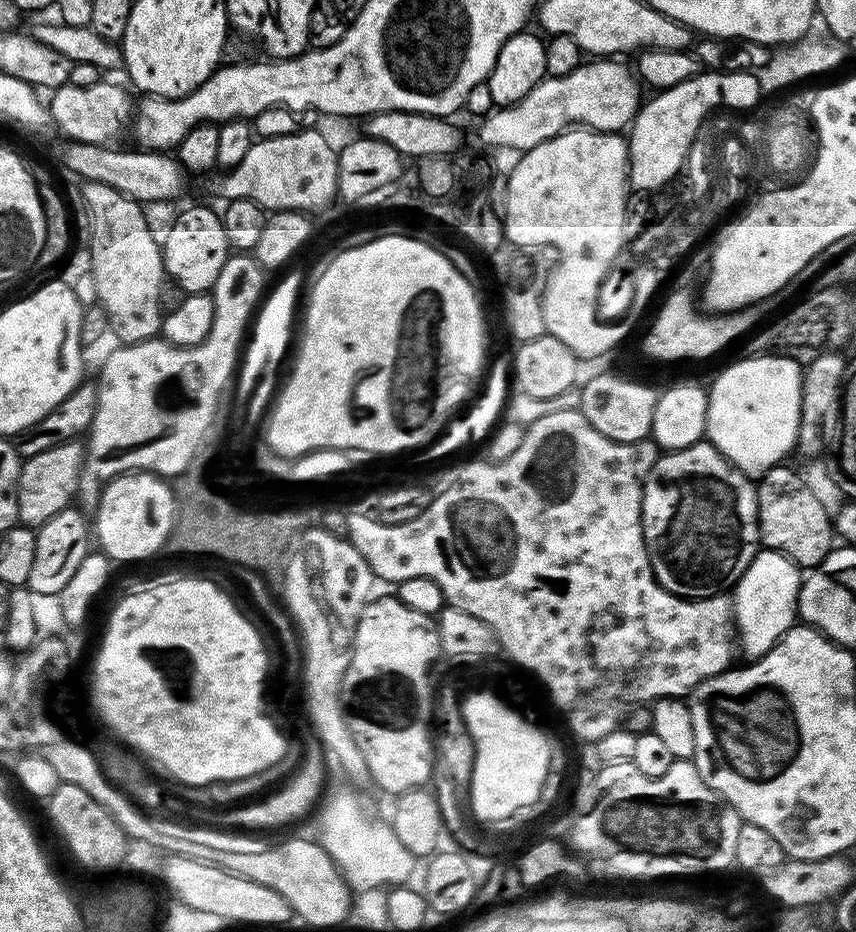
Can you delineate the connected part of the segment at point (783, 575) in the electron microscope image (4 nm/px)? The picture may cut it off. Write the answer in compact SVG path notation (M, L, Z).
M771 550L757 551L734 589L734 628L738 633L739 647L740 644L744 647L748 658L759 658L766 655L797 623L801 583L801 569L797 568L787 556Z

